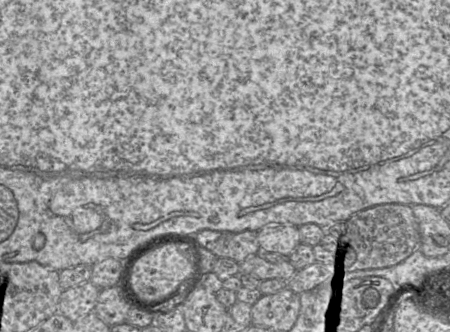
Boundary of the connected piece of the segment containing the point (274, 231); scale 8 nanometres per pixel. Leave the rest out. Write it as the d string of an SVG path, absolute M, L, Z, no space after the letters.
M268 225L257 233L260 252L289 257L301 243L298 227L293 225Z

